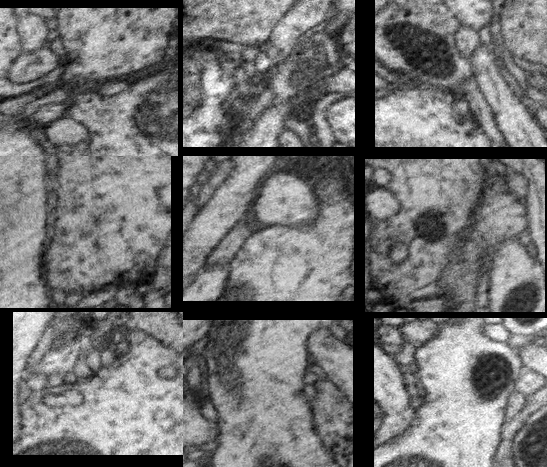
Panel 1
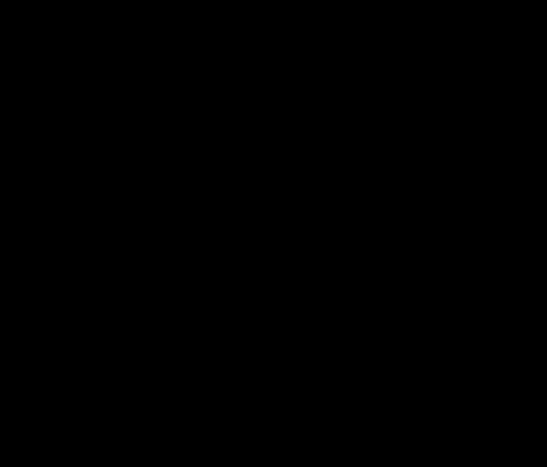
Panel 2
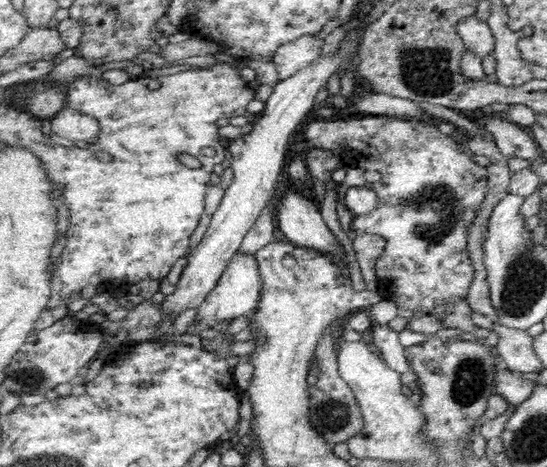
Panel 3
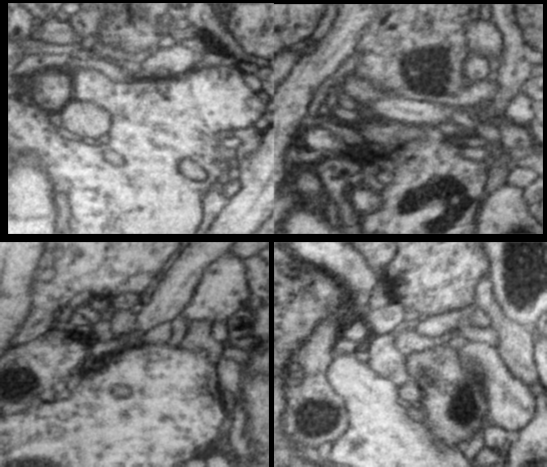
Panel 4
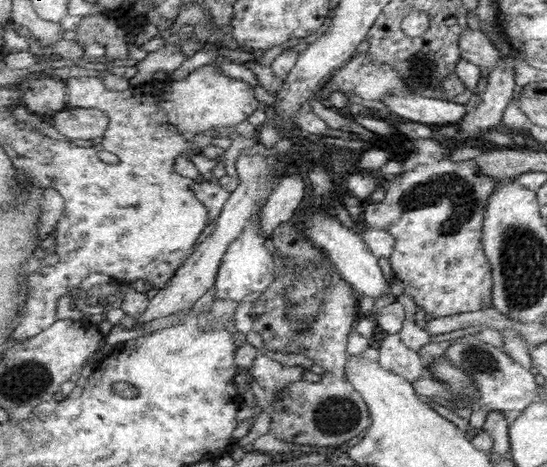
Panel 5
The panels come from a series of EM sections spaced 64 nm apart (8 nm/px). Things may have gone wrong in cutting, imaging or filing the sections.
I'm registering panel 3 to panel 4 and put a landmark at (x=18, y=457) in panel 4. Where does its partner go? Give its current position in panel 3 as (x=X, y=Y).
(x=31, y=457)

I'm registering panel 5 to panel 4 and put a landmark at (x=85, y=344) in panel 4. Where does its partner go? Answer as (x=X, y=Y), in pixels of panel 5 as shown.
(x=96, y=334)

